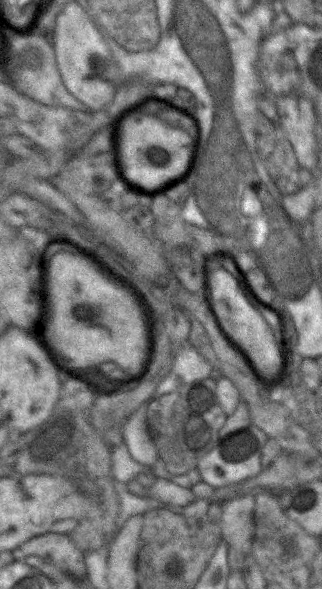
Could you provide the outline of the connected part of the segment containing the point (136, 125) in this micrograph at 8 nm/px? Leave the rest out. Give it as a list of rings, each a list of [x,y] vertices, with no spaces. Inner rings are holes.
[[[142,112],[131,114],[121,131],[121,159],[125,175],[144,188],[160,188],[168,181],[185,174],[190,166],[192,135]]]

